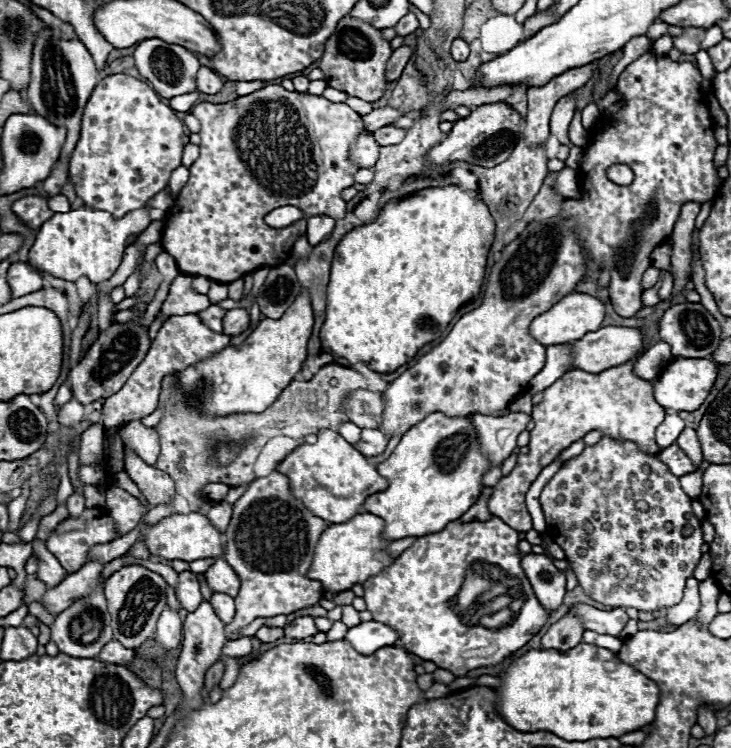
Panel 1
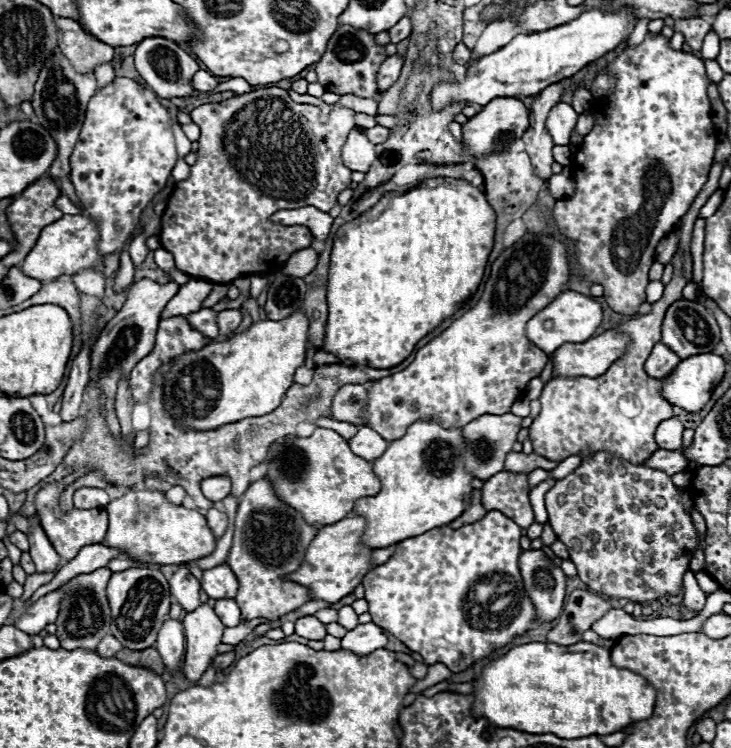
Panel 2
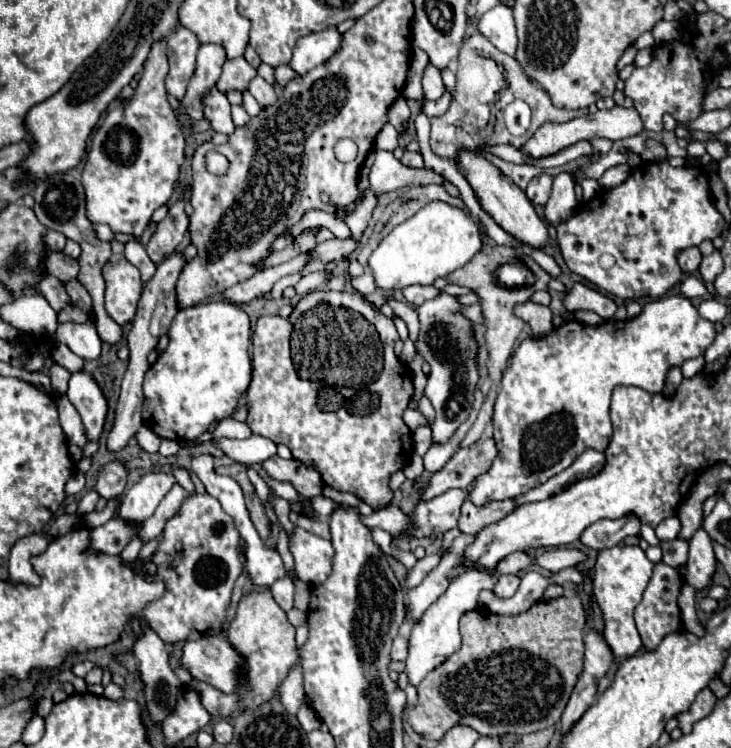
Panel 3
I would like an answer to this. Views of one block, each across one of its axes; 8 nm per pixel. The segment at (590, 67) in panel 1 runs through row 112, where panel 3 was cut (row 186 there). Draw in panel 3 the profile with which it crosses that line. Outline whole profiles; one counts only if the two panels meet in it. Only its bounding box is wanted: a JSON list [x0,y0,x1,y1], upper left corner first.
[526,174,552,206]

